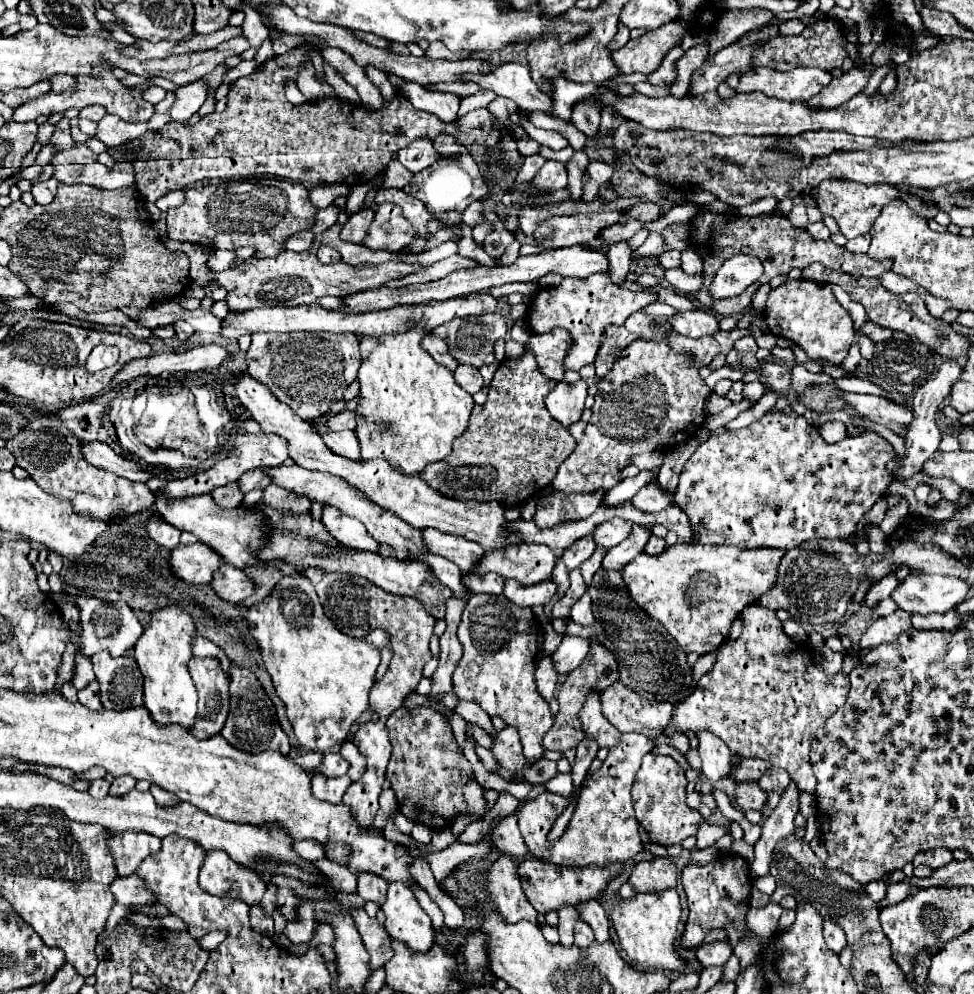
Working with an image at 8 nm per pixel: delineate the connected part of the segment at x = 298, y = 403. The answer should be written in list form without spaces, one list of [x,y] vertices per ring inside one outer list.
[[[266,334],[252,336],[248,350],[248,372],[266,384],[280,402],[288,404],[302,420],[310,422],[330,410],[334,400],[340,400],[344,390],[356,380],[360,368],[360,348],[354,334]]]

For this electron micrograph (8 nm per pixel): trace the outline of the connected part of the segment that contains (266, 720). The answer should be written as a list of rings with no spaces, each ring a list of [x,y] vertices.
[[[232,666],[232,676],[230,676],[230,696],[232,696],[232,704],[230,704],[230,714],[228,720],[222,728],[222,736],[238,750],[256,754],[256,752],[264,752],[264,750],[280,750],[282,754],[288,754],[290,744],[288,744],[288,736],[284,734],[284,730],[278,724],[276,718],[276,710],[274,704],[270,702],[270,698],[266,696],[264,688],[260,686],[258,678],[250,672],[250,670],[238,670],[236,666]]]

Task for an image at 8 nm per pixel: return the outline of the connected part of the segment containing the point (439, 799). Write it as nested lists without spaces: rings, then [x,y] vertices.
[[[420,706],[414,710],[398,708],[386,722],[392,756],[388,762],[386,778],[398,796],[400,812],[414,822],[428,824],[430,828],[450,826],[458,814],[466,812],[462,786],[474,776],[466,756],[458,748],[450,722],[432,708]]]

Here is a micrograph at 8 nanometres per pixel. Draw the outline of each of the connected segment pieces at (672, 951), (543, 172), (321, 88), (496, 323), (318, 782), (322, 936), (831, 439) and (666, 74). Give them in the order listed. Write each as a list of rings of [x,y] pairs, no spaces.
[[[674,888],[660,894],[636,894],[632,900],[622,900],[618,910],[612,910],[612,924],[620,938],[620,946],[626,950],[628,958],[646,970],[668,970],[684,972],[688,962],[676,952],[678,924],[682,916],[680,896]]]
[[[548,160],[530,182],[530,188],[538,192],[554,192],[564,186],[566,186],[566,166],[554,160]]]
[[[311,61],[302,64],[297,78],[297,86],[302,94],[310,101],[336,97],[333,88],[330,85],[317,82],[314,74],[315,68]]]
[[[500,312],[494,314],[482,314],[482,316],[468,316],[468,318],[456,318],[452,322],[446,322],[444,326],[438,326],[432,330],[434,336],[442,338],[448,344],[448,352],[458,360],[458,364],[470,364],[476,368],[492,364],[494,358],[494,342],[504,338],[508,332],[508,326],[504,322],[504,316]]]
[[[316,774],[312,778],[312,794],[320,800],[328,800],[332,804],[338,804],[338,802],[342,802],[344,790],[350,784],[352,784],[352,780],[346,774],[338,776],[338,778],[326,778],[322,774]]]
[[[316,926],[314,937],[306,945],[309,948],[315,948],[316,945],[333,945],[334,942],[336,942],[336,938],[332,938],[332,928],[328,928],[328,926]]]
[[[828,421],[819,426],[818,431],[829,444],[839,442],[847,435],[846,425],[841,421]]]
[[[674,46],[666,58],[662,60],[660,68],[652,74],[648,74],[648,82],[652,84],[672,84],[676,80],[676,60],[684,54],[684,50],[680,46]]]

